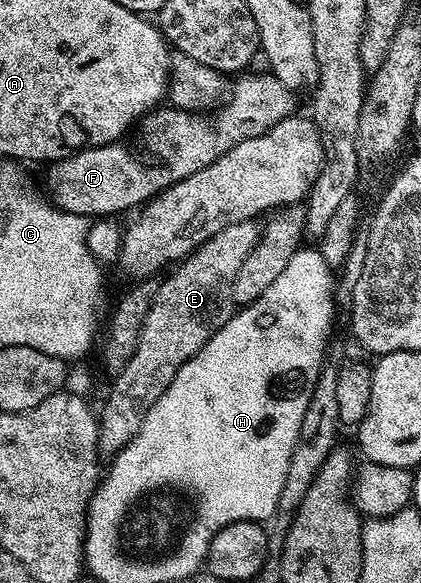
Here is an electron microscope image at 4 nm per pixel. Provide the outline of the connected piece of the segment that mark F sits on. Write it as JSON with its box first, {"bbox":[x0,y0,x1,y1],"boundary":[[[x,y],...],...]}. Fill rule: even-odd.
{"bbox":[45,73,295,217],"boundary":[[[269,73],[250,74],[243,74],[239,78],[243,79],[235,85],[230,100],[228,100],[228,95],[225,102],[213,112],[215,115],[211,119],[202,119],[206,117],[192,111],[182,111],[173,105],[162,105],[138,120],[132,131],[134,144],[127,149],[126,155],[122,155],[123,144],[121,142],[106,143],[103,147],[86,147],[82,151],[74,152],[67,159],[60,159],[49,164],[45,168],[47,187],[45,190],[48,192],[49,198],[62,211],[87,217],[114,217],[110,215],[118,215],[121,211],[132,210],[131,212],[133,212],[149,203],[160,192],[192,177],[192,173],[212,165],[220,157],[224,157],[224,153],[228,153],[228,149],[232,149],[240,141],[260,137],[265,131],[287,119],[295,110],[295,92],[291,88],[283,87],[282,82],[275,75]]]}

